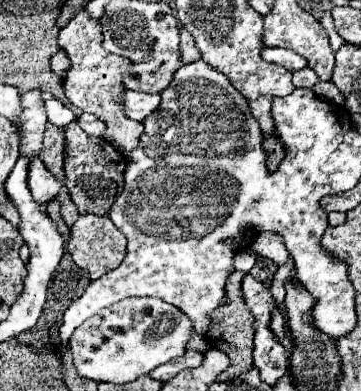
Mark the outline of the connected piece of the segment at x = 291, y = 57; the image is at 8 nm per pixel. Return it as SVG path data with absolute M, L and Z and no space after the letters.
M265 47L265 49L261 51L261 57L263 57L263 59L267 59L267 61L273 61L273 63L283 65L283 67L285 67L285 69L289 69L291 73L293 73L293 71L299 71L299 69L303 69L303 67L307 67L305 57L301 57L301 55L297 55L297 53L289 51L289 49Z

